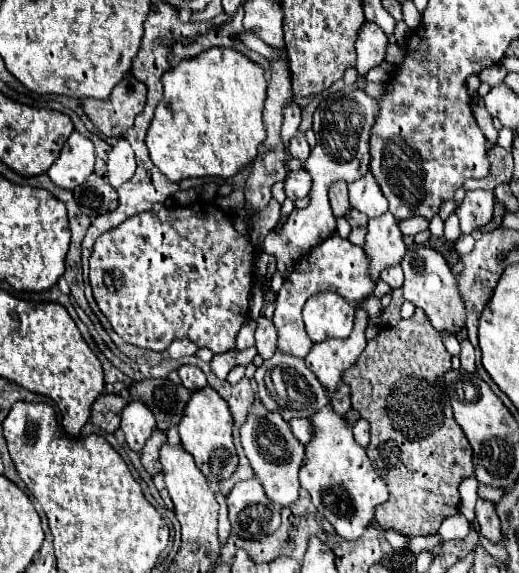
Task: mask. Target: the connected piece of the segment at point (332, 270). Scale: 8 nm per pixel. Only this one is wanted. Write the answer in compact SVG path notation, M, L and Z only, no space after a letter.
M338 233L328 237L328 241L320 243L316 249L312 249L308 255L304 255L294 271L288 275L286 283L278 291L276 299L276 311L272 317L272 323L278 331L278 349L282 353L292 353L296 357L306 357L312 349L312 341L306 333L302 319L302 310L308 297L322 293L322 291L336 291L350 303L358 303L368 293L372 293L374 281L368 273L368 257L362 247L352 245L348 239L342 239Z

